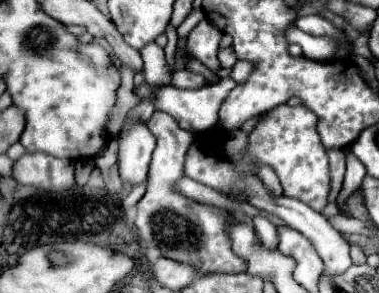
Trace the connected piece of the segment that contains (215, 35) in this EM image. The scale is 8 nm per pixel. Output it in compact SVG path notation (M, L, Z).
M203 19L191 33L189 33L189 51L205 63L209 69L219 69L217 49L221 41L221 31L213 27L207 19Z

